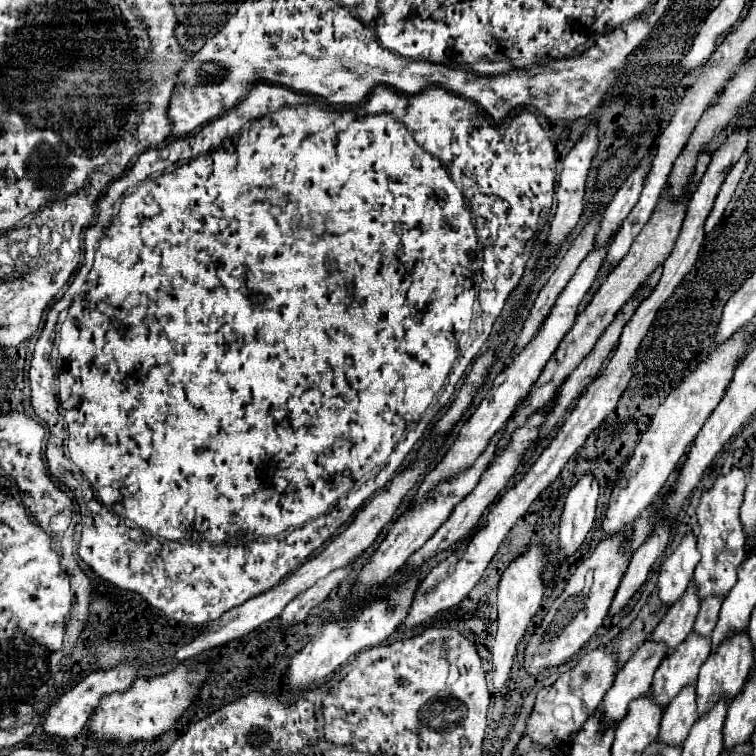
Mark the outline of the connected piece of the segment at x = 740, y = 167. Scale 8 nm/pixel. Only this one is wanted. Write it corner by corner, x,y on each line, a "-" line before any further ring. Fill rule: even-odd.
744,154
744,156
740,156
740,160
734,164
734,168
730,170
730,174
726,176
726,180
724,180
724,184
722,184
718,196
716,196
714,208
712,208
712,212
710,212
710,216
708,216
708,220
706,220
706,226
704,226
704,228
706,228
706,234
712,232
712,228
714,228
714,226
718,224
718,220
722,218
722,214
724,214
724,210
726,210
726,206
728,206
728,202
730,202
730,198
732,198
732,194
734,194
738,182
740,182
742,172
746,170
746,166
748,166
748,156

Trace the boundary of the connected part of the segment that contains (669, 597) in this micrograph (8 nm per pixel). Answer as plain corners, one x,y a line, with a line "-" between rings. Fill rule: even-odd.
686,532
676,552
668,556
660,568
658,594
664,604
672,606
686,592
698,562
700,562
700,552
696,548
696,536
694,532

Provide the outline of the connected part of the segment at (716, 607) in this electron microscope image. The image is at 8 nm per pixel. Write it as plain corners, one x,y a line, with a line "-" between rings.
708,596
702,600
700,604
700,612
696,616
696,624
694,624
694,632
698,632
700,636
710,636
716,622
718,622
718,612
722,606
722,596

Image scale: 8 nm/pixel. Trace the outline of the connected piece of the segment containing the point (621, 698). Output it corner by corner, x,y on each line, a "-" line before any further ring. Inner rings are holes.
648,638
618,670
614,686
602,700
604,724
616,724
618,720
622,720
628,712
628,704
650,690
652,676
658,664
664,660
666,652
666,644

